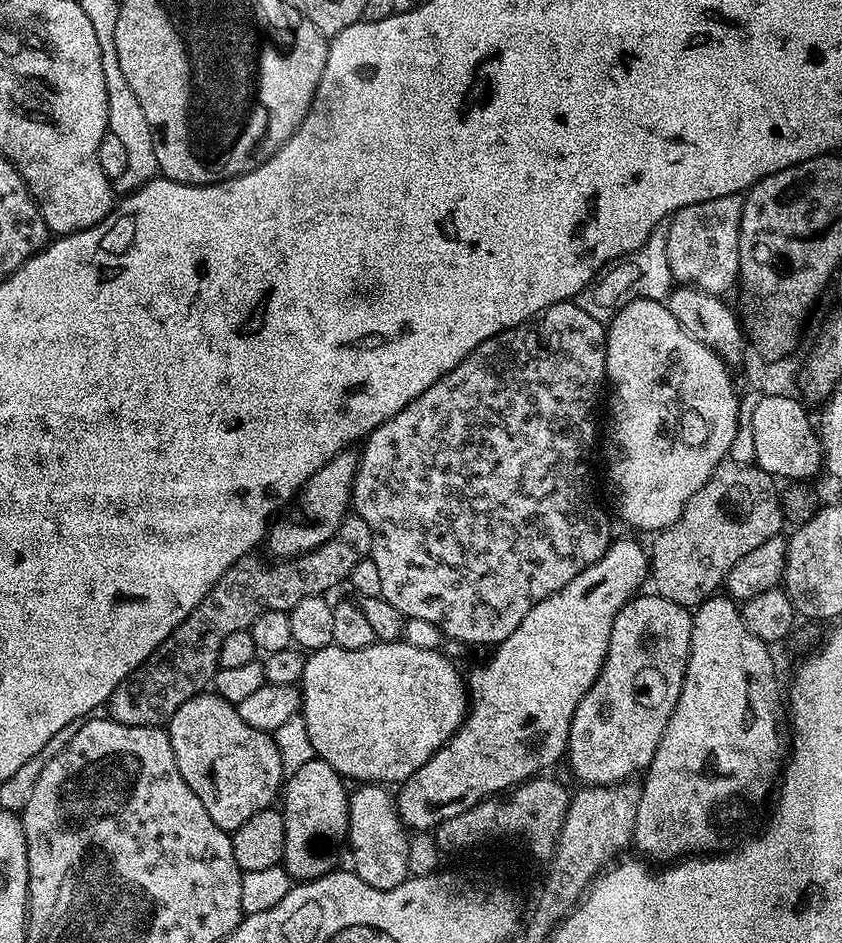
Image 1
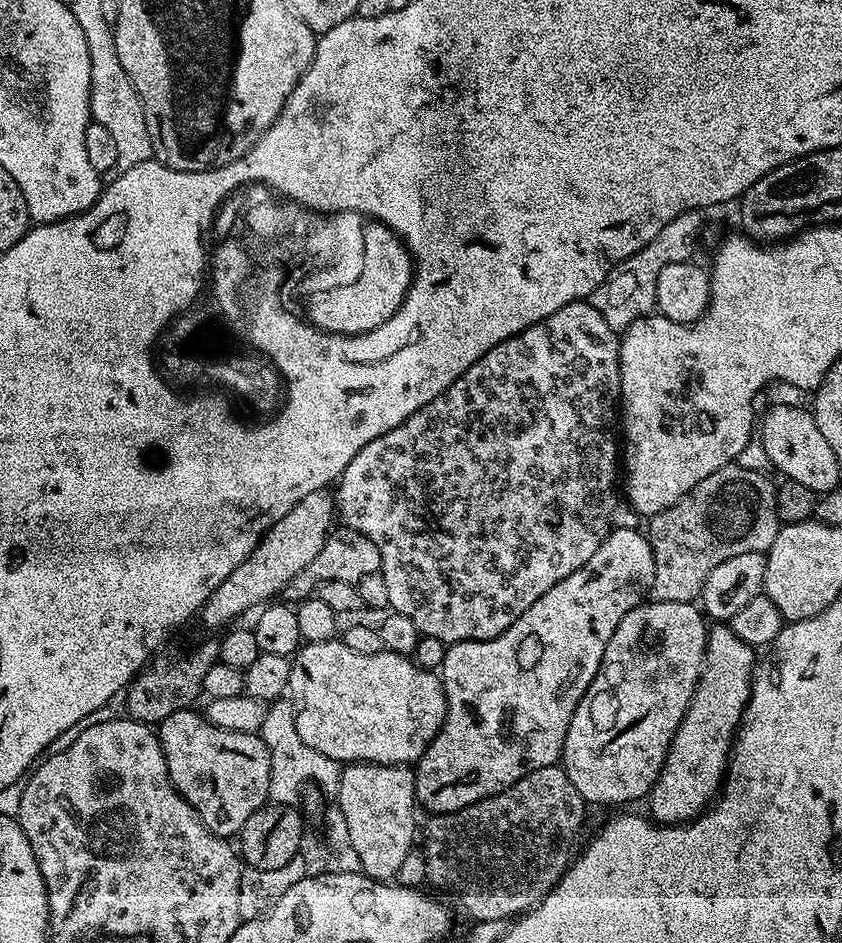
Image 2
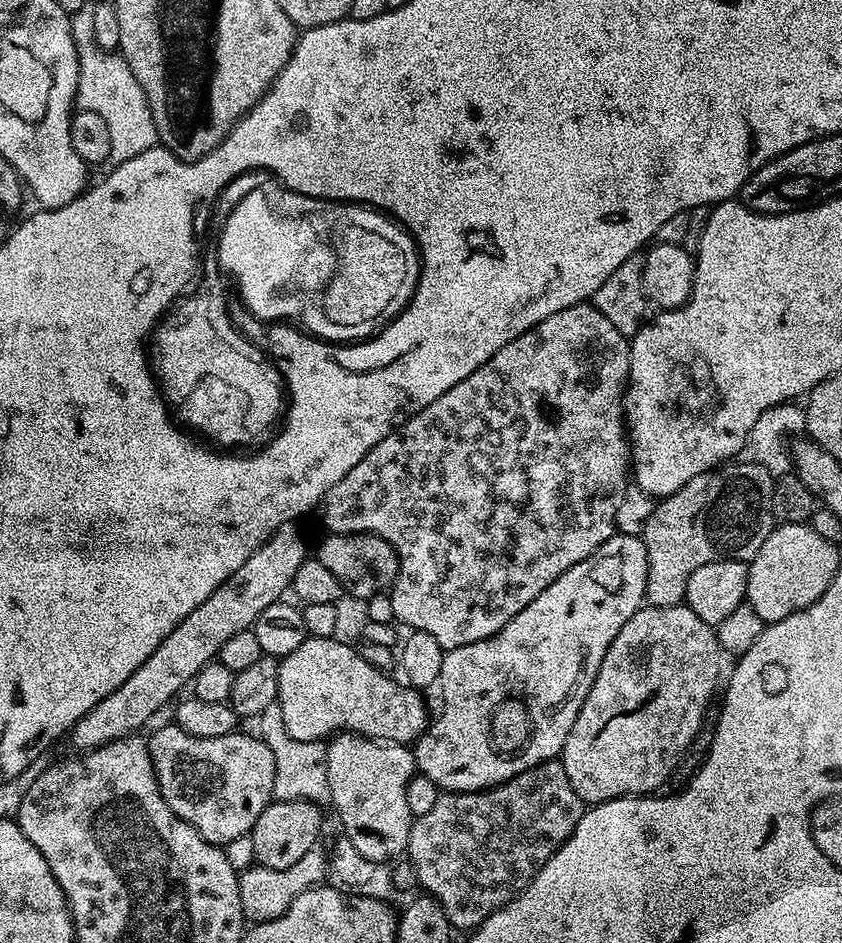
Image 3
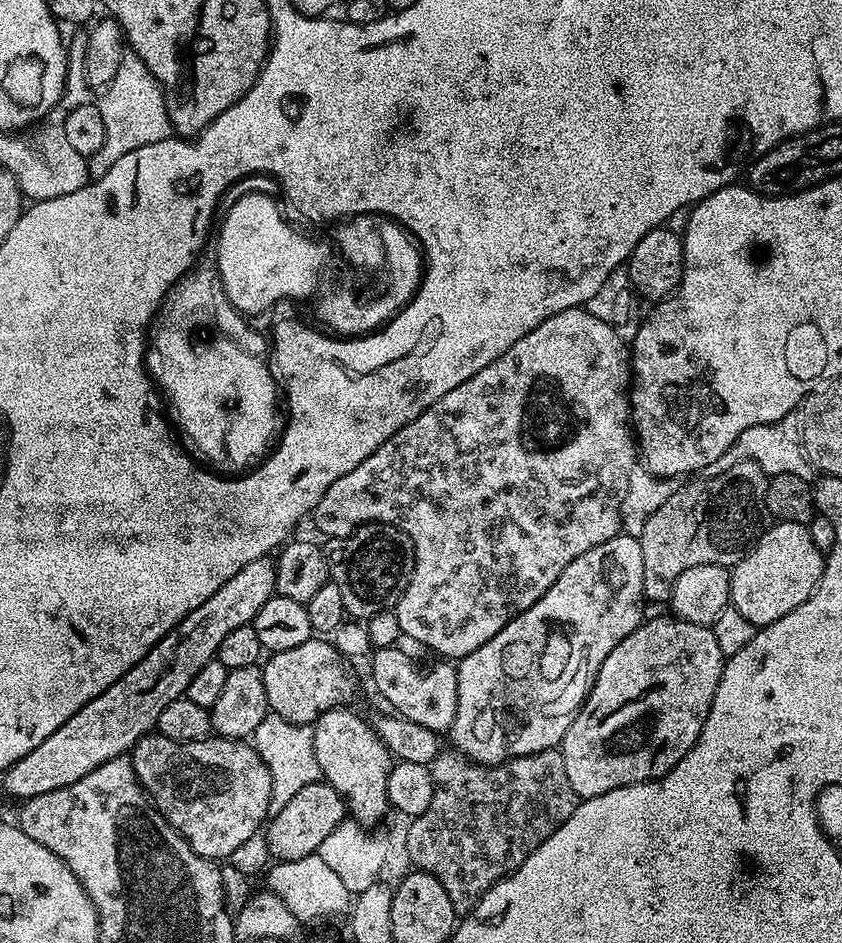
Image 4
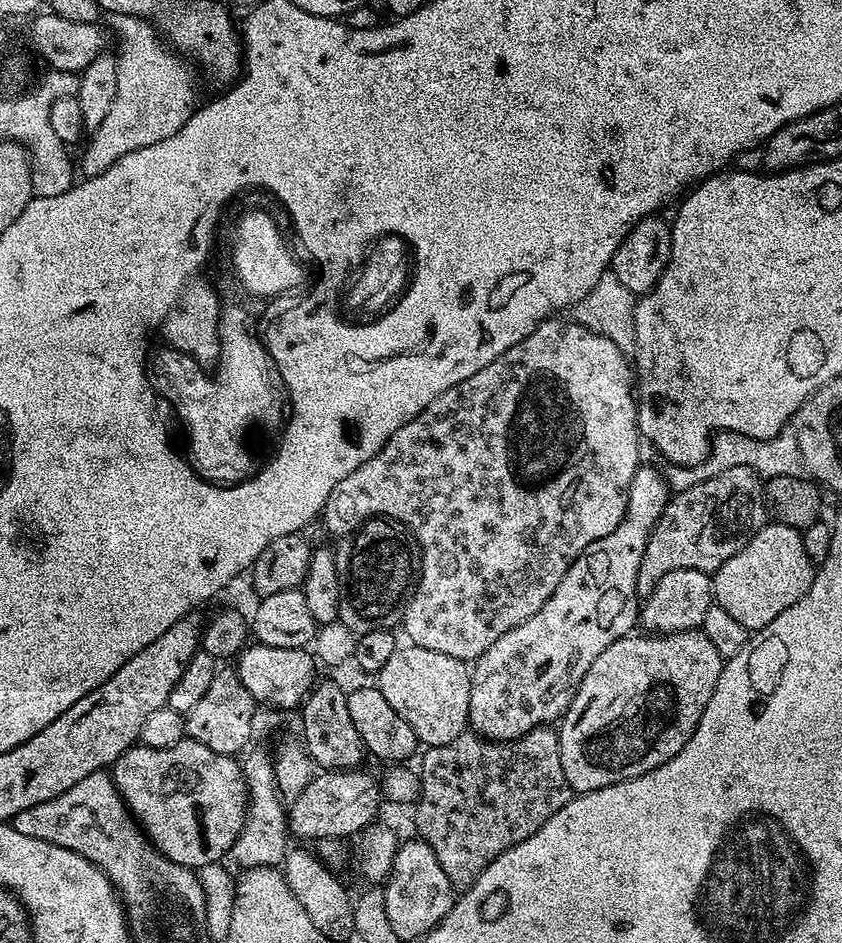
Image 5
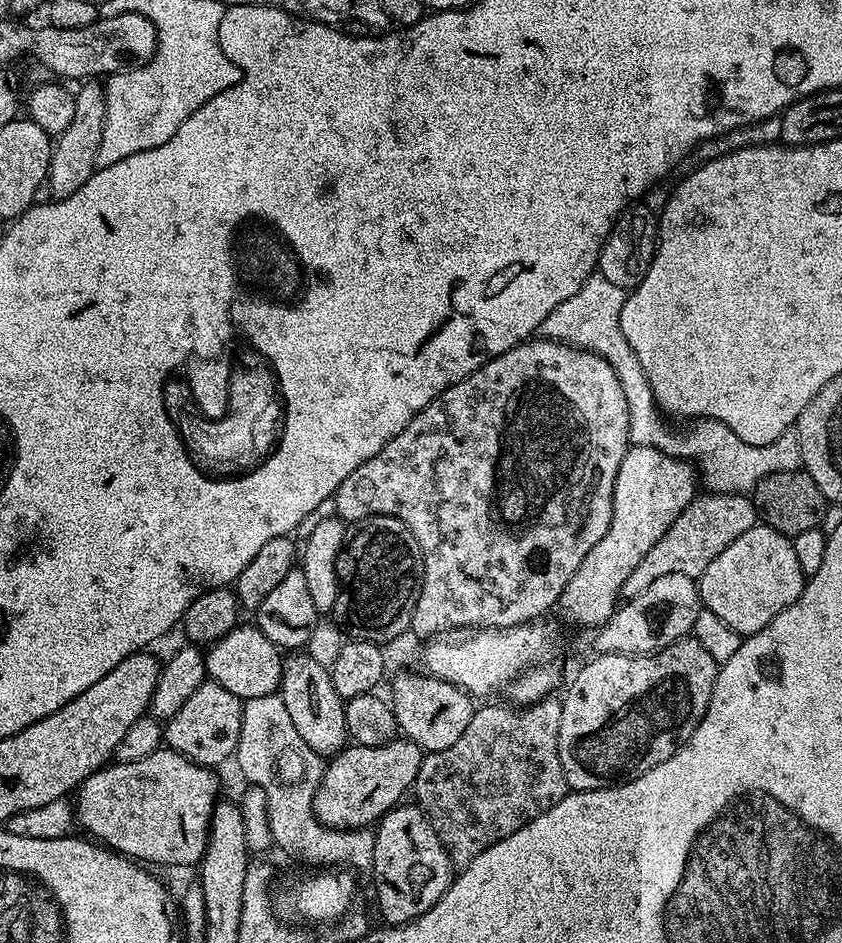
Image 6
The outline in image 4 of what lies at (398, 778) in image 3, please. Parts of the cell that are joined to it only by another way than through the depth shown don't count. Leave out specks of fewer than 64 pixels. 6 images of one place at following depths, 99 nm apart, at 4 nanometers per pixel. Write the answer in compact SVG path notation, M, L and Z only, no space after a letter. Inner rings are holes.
M348 706L331 708L316 719L312 730L314 755L318 758L323 783L340 792L351 819L365 826L376 826L390 812L387 778L390 777L394 757L385 737L350 709Z

